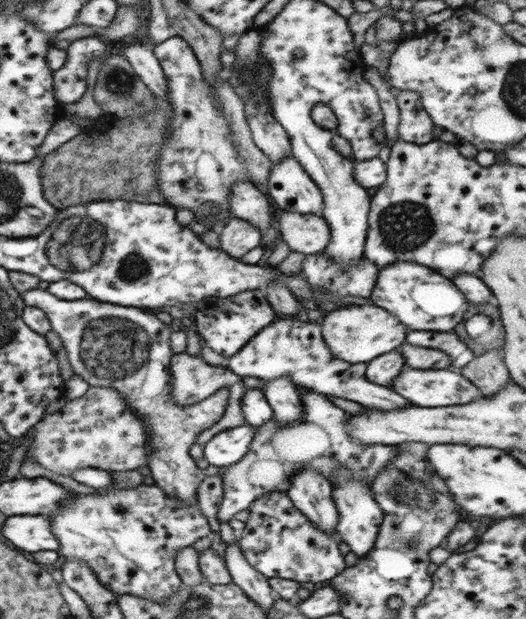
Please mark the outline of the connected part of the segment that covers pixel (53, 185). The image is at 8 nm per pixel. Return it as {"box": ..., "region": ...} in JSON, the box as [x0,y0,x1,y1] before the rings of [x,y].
{"box":[40,99,172,210],"region":[[[156,99],[152,112],[137,118],[120,119],[109,130],[98,129],[89,134],[83,131],[66,144],[44,156],[40,167],[43,195],[46,201],[57,210],[68,206],[86,205],[93,201],[122,200],[127,202],[163,204],[163,194],[158,190],[158,173],[155,171],[155,160],[160,151],[160,142],[164,139],[166,123],[171,122],[172,112],[167,102]]]}

